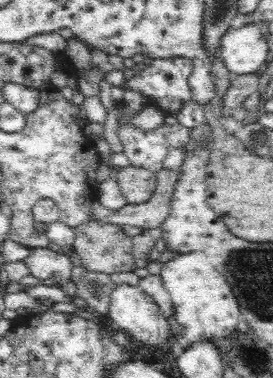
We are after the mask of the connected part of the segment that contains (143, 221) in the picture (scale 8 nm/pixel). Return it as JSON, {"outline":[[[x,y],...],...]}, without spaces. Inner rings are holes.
{"outline":[[[161,168],[155,173],[156,187],[153,196],[139,205],[126,204],[116,211],[109,211],[99,205],[95,200],[93,214],[101,223],[113,225],[128,224],[142,230],[156,229],[168,216],[168,204],[173,194],[175,181],[178,177],[177,171],[169,171]]]}

